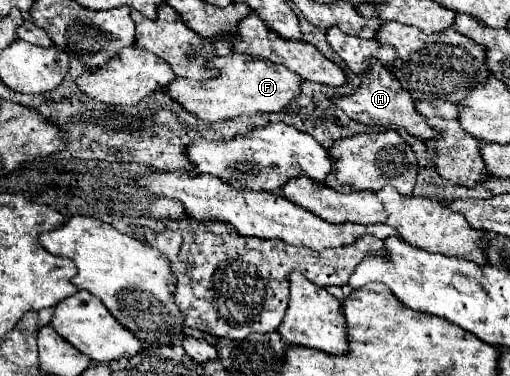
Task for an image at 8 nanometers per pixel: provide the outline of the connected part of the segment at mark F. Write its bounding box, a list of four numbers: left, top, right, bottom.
[164,51,302,123]

